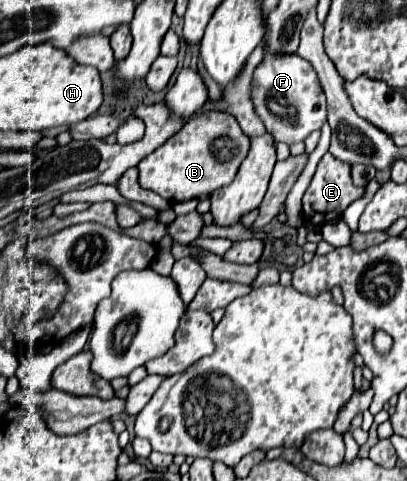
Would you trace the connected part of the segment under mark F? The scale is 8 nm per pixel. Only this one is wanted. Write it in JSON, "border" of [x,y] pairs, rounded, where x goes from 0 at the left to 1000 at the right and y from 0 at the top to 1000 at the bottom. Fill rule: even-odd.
{"border":[[[654,108],[649,129],[624,150],[624,204],[619,208],[654,270],[663,270],[683,295],[703,295],[703,299],[742,295],[752,283],[762,283],[771,270],[781,270],[801,254],[801,212],[796,212],[796,191],[786,187],[786,179],[776,179],[776,150],[732,112],[683,116],[683,112]]]}

